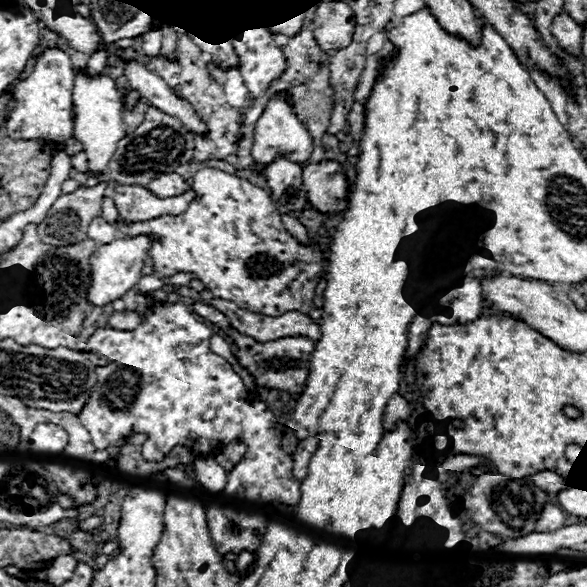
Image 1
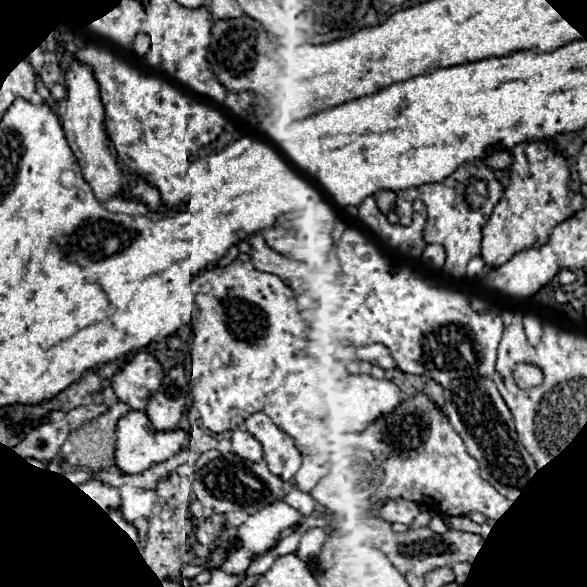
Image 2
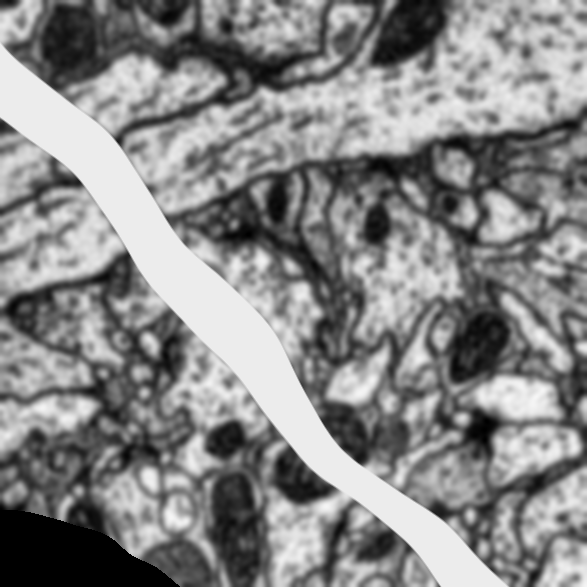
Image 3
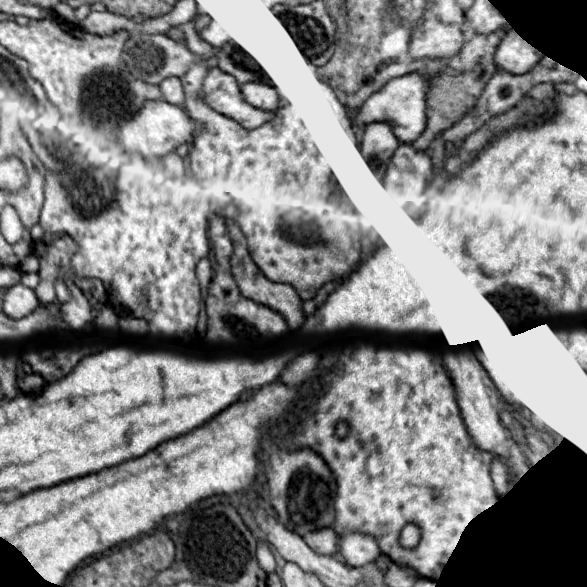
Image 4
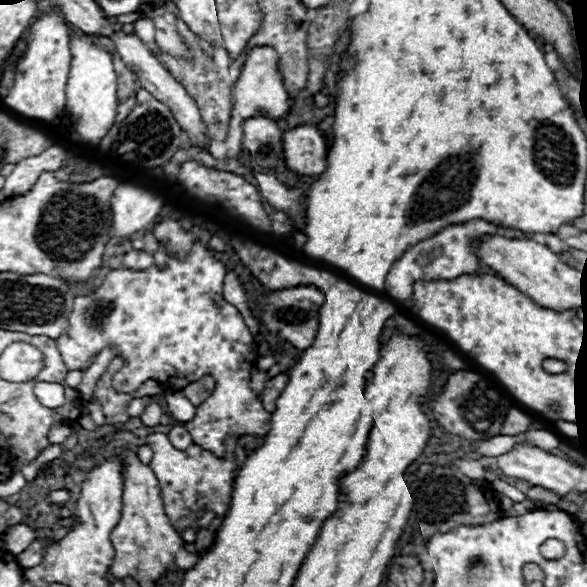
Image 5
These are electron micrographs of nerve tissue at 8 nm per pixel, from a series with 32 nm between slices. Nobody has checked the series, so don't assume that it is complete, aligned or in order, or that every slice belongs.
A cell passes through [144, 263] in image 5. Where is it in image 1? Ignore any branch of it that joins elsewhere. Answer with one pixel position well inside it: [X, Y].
[123, 321]

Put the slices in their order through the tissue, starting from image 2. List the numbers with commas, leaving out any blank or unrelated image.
2, 4, 1, 3, 5

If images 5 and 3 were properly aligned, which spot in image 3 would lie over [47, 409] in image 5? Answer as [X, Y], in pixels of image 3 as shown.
[136, 479]

